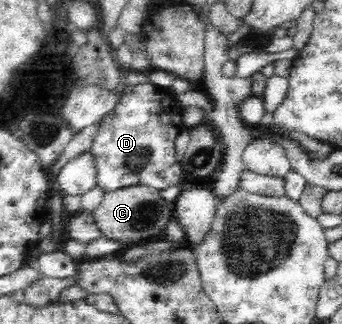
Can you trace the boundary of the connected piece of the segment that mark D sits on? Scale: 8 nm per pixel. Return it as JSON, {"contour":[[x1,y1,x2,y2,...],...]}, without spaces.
{"contour":[[151,81,125,87,115,109,99,122,97,133,89,149,95,159,96,181,99,189,108,195,132,186,148,186,159,192,169,187,179,186,183,181,182,166,175,157,175,139,183,128,182,117,183,109,177,99,167,95,164,89,155,86]]}

